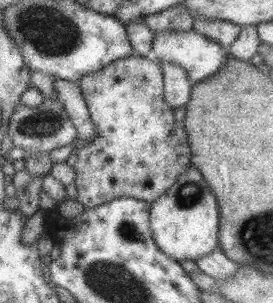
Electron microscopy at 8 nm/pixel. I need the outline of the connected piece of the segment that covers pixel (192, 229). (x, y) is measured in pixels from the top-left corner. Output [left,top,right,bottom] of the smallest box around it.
[149,167,218,261]

